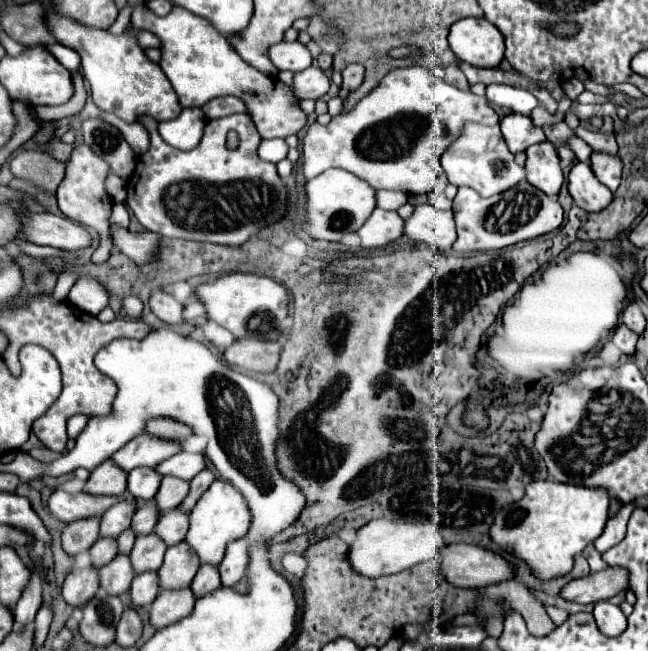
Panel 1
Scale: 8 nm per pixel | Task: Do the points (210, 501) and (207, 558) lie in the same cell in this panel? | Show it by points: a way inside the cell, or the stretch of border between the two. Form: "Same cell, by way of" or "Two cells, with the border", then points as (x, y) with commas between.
Same cell, by way of (208, 530)

